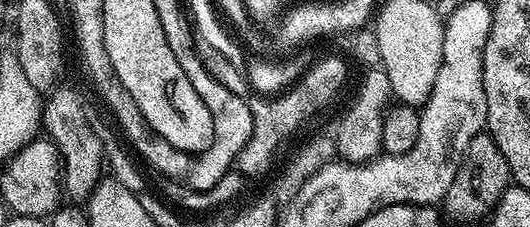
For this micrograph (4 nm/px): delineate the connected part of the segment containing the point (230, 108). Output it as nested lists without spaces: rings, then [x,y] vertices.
[[[194,43],[188,46],[188,51],[184,51],[184,55],[180,55],[180,51],[176,51],[176,47],[170,47],[170,49],[173,50],[178,65],[181,66],[183,73],[188,77],[190,85],[194,87],[198,97],[202,98],[202,103],[206,105],[206,109],[209,110],[214,120],[214,141],[207,150],[201,152],[198,156],[189,158],[192,160],[184,163],[185,152],[170,146],[164,139],[155,135],[155,132],[144,122],[141,111],[128,90],[122,89],[121,94],[116,97],[116,103],[126,117],[126,136],[129,137],[135,149],[139,151],[141,157],[148,164],[168,177],[176,177],[172,179],[178,181],[184,179],[182,177],[185,173],[188,177],[184,181],[188,187],[196,191],[205,191],[213,188],[222,179],[223,175],[231,170],[241,149],[249,141],[253,129],[252,113],[250,113],[248,102],[243,94],[230,91],[228,87],[223,86],[221,80],[210,77]]]

